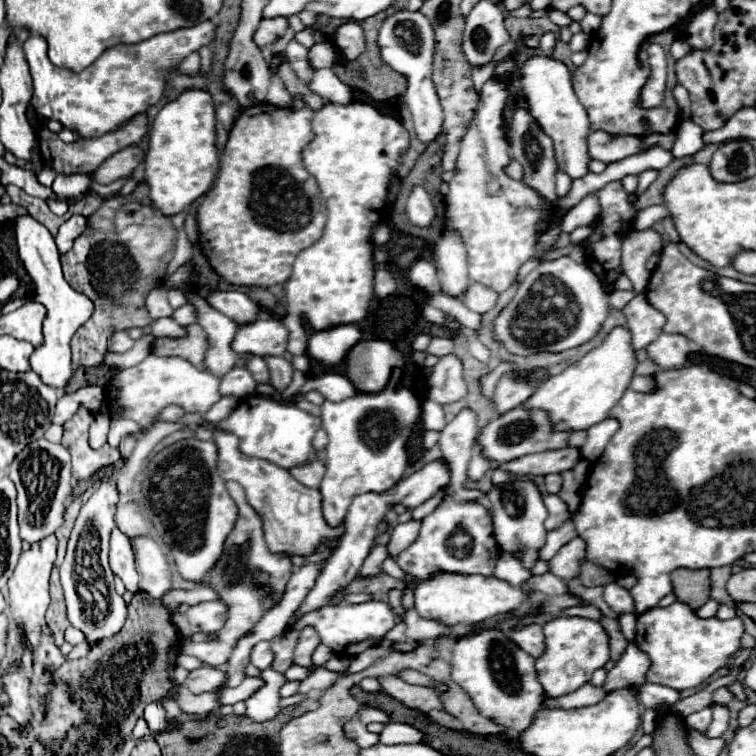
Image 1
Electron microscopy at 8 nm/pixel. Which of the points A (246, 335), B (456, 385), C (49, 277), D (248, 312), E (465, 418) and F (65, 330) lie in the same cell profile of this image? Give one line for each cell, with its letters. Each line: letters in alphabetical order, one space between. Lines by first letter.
A
B
C F
D
E

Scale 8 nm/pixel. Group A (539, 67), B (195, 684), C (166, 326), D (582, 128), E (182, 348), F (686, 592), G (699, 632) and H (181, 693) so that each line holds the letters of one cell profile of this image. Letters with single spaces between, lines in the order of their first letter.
A D
B
C
E
F
G
H

